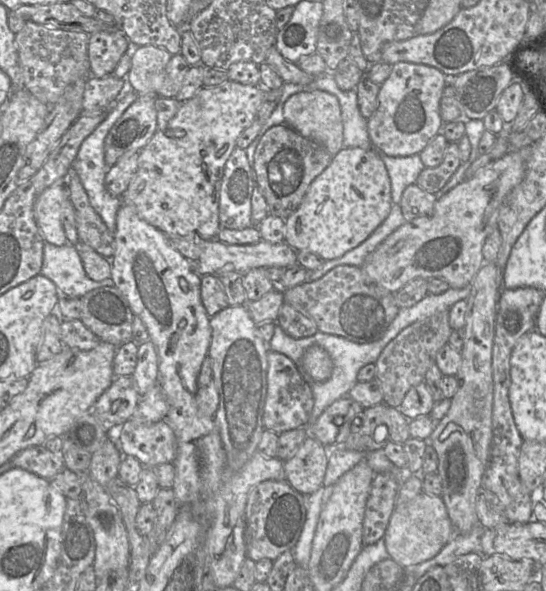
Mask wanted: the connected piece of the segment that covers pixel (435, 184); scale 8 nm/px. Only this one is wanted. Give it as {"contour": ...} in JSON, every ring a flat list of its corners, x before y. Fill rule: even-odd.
{"contour":[[449,142,442,163,434,168,425,167,420,172,416,184,427,192,436,194,444,187,460,164,460,150,457,142]]}

